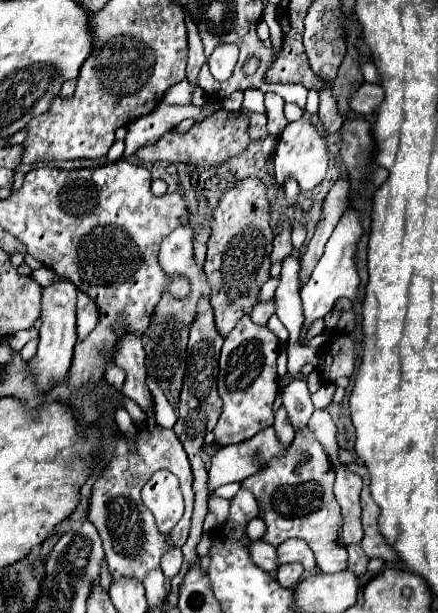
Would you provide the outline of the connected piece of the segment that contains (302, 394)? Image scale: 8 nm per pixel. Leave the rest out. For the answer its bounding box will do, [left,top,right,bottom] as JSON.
[282,379,314,429]

